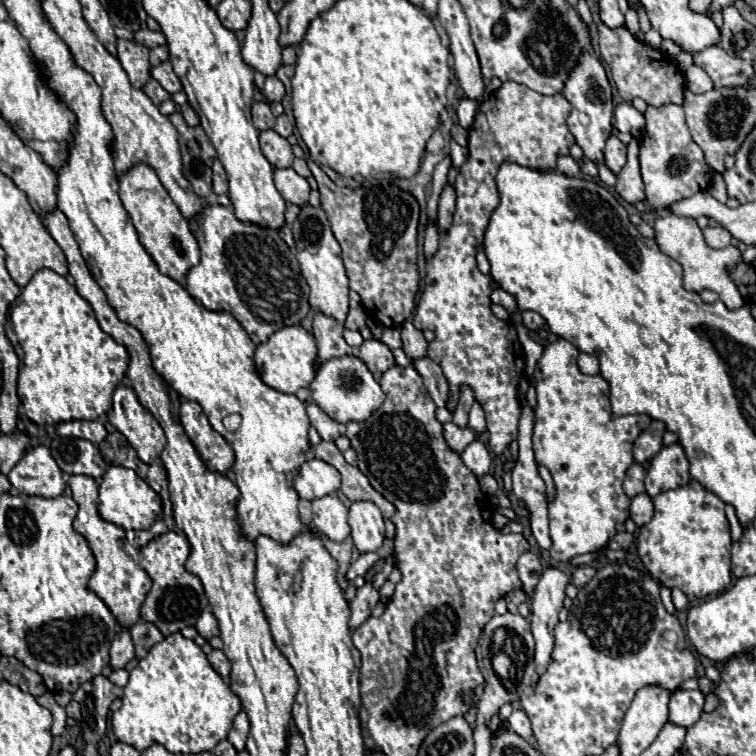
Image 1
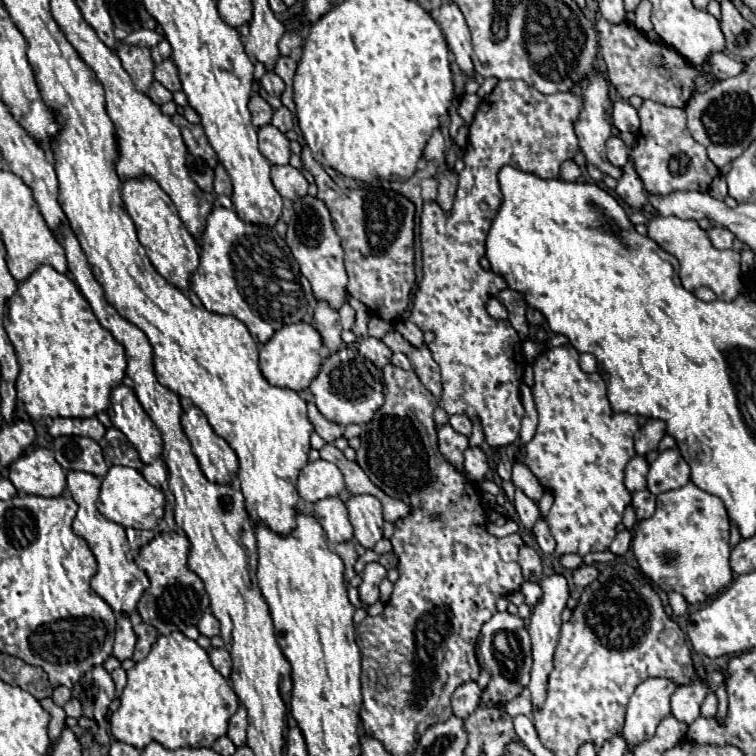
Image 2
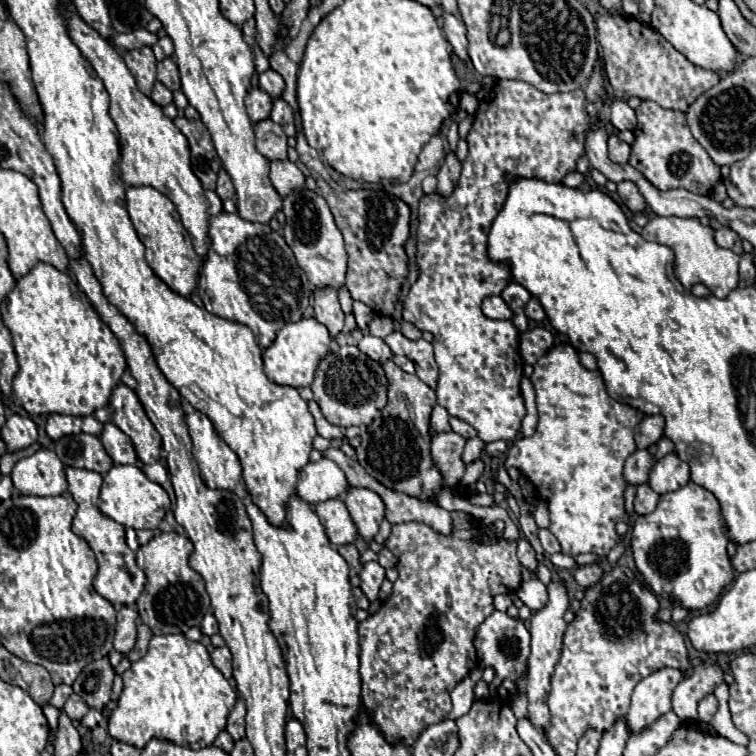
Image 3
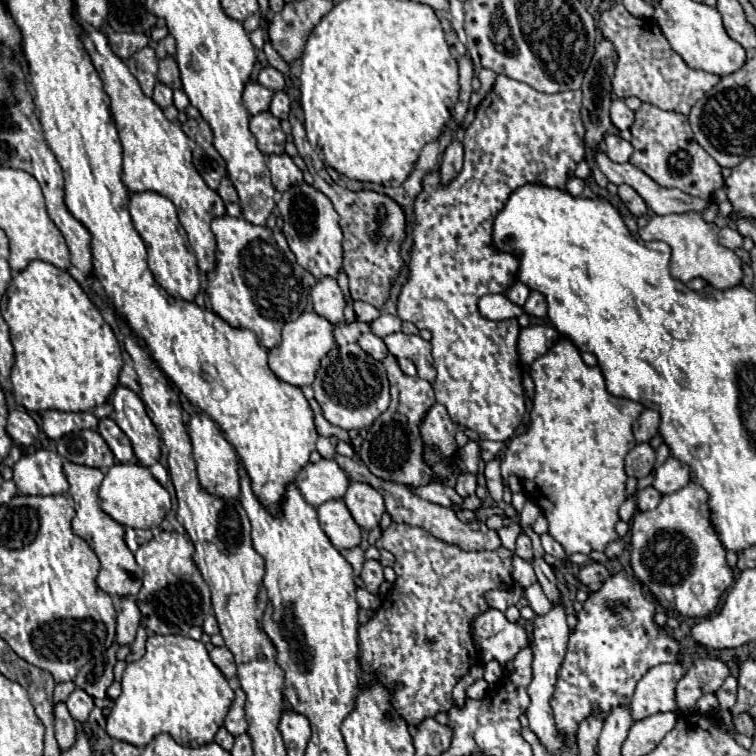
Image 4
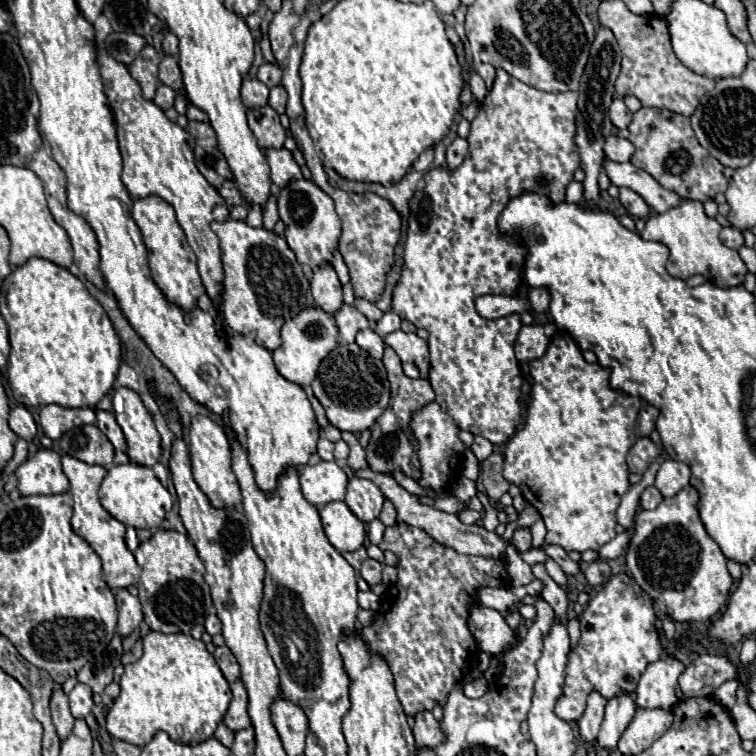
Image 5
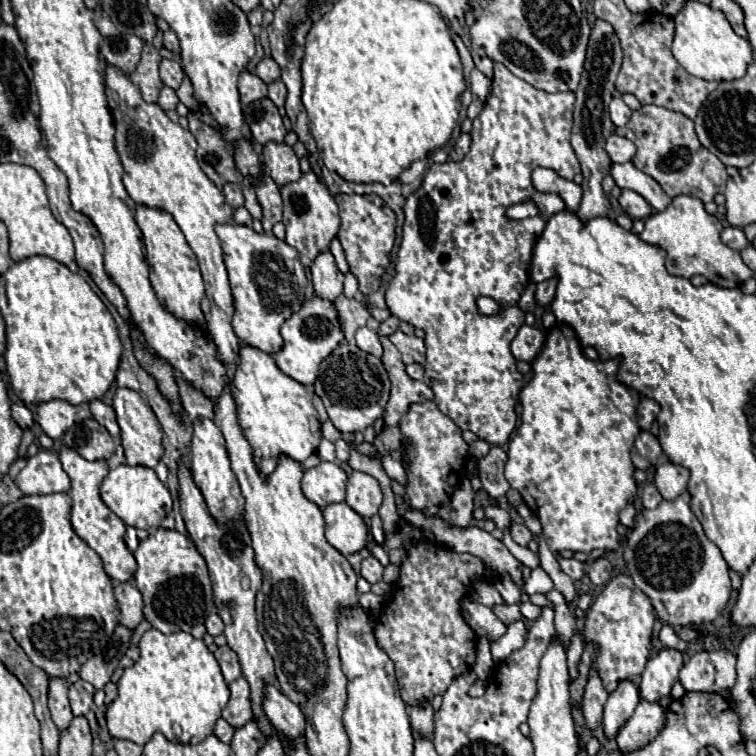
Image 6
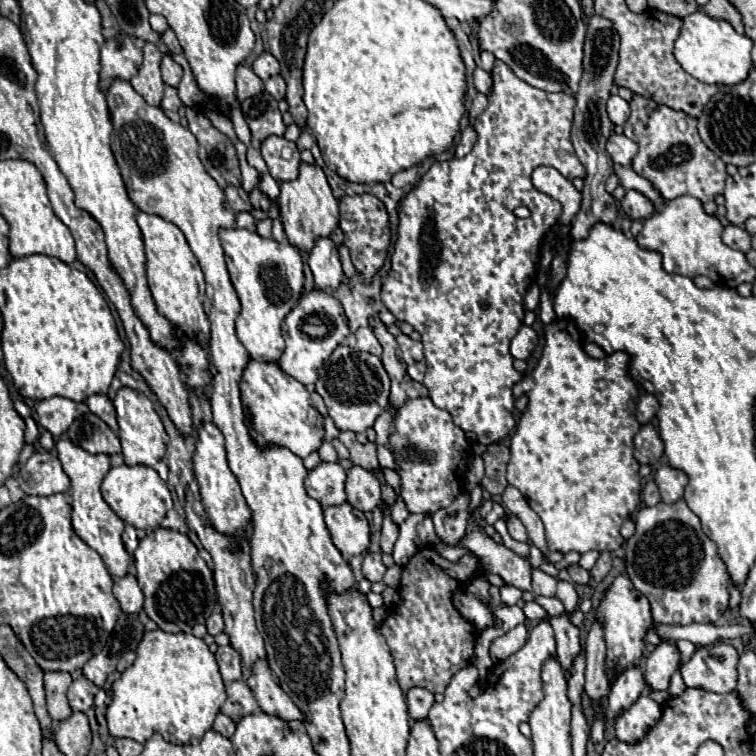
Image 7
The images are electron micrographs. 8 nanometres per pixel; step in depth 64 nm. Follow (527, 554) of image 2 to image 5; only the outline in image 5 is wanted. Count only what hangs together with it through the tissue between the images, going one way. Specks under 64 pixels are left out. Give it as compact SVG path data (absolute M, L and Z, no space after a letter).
M516 528L514 530L514 546L520 550L520 552L526 552L530 550L530 544L532 544L532 536L530 536L530 528Z

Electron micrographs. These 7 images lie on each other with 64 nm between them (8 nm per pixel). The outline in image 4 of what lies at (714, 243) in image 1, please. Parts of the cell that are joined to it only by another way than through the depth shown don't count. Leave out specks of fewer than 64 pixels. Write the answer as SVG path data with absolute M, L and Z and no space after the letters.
M726 226L726 228L722 228L720 230L720 244L724 244L726 248L730 248L730 250L736 250L736 248L740 248L742 246L742 234L734 228L734 226Z

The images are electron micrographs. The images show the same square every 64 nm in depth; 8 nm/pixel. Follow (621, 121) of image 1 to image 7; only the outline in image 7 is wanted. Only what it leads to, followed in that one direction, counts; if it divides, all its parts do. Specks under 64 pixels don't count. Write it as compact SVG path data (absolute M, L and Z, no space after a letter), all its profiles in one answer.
M614 94L614 96L610 96L608 98L608 116L610 116L610 120L614 122L614 124L624 124L626 120L628 120L628 116L630 116L630 106L628 106L628 102L624 100L624 98L620 98L618 94Z

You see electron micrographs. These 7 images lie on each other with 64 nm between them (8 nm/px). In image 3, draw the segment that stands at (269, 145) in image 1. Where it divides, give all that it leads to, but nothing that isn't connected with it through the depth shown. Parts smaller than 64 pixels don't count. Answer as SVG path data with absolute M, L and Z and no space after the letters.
M270 118L260 120L254 124L256 134L256 148L262 156L268 160L286 160L286 134L282 132L282 126L272 122Z

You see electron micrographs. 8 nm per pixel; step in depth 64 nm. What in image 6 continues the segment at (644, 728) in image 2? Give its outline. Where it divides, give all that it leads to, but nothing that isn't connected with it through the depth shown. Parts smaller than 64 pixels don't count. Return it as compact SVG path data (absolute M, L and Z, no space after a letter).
M662 648L658 654L650 656L640 682L642 700L658 702L662 696L670 694L672 684L678 680L682 668L682 654L672 648Z

